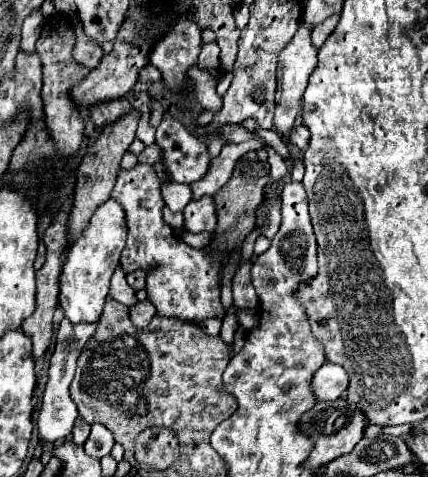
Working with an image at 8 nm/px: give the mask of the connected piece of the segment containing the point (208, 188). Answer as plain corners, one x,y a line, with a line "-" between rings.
251,139
251,141
239,143
239,145
225,143
223,149
221,149
221,153
219,153
219,157
211,159
207,175
203,179
199,179
199,181
195,181
195,183
189,185
191,191
193,191
193,199
197,201
197,199
201,199
205,195
215,195
229,181
237,159
241,155
245,155
247,151
253,151
253,149
257,151
261,147
263,147
263,143
259,139

